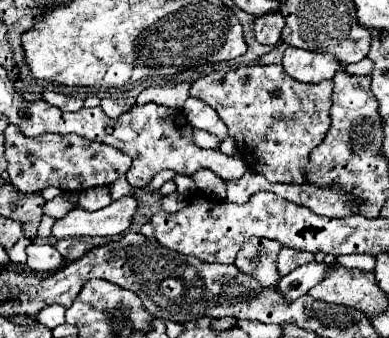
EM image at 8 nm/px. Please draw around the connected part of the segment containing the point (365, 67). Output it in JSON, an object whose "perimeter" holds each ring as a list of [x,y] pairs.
{"perimeter":[[[365,57],[365,59],[361,59],[361,61],[357,61],[357,63],[351,63],[351,65],[347,65],[345,67],[345,71],[349,73],[349,75],[359,75],[359,77],[369,77],[371,73],[373,73],[373,63]]]}

